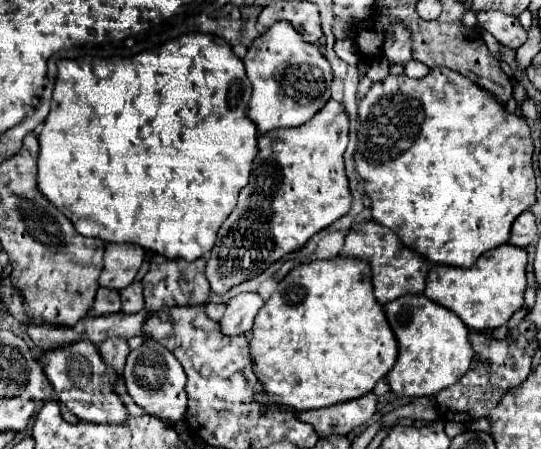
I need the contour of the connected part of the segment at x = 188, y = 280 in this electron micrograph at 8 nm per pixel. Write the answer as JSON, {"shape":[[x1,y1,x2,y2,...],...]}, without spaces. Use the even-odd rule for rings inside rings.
{"shape":[[154,255,150,259,150,269,142,279,142,293,144,293,144,309,146,311,160,311,164,307,174,305,204,305,210,297,210,285,204,275,206,261,184,261,184,259,164,259,162,255]]}

